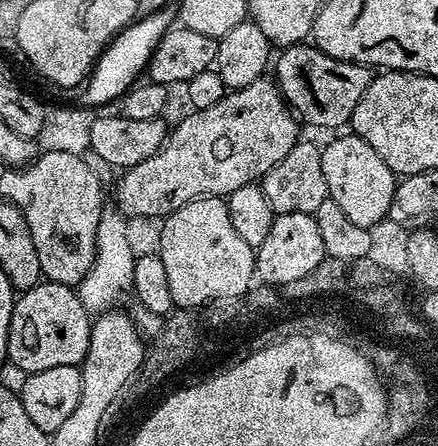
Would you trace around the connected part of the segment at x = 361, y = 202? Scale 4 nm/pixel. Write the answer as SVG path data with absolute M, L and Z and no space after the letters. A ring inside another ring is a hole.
M352 131L346 133L346 137L324 142L321 150L323 179L327 179L329 188L328 200L339 203L340 209L347 214L347 219L351 219L351 223L370 230L388 218L399 177L391 171L391 167L387 167L387 163L383 163L379 151L375 151L371 143Z

